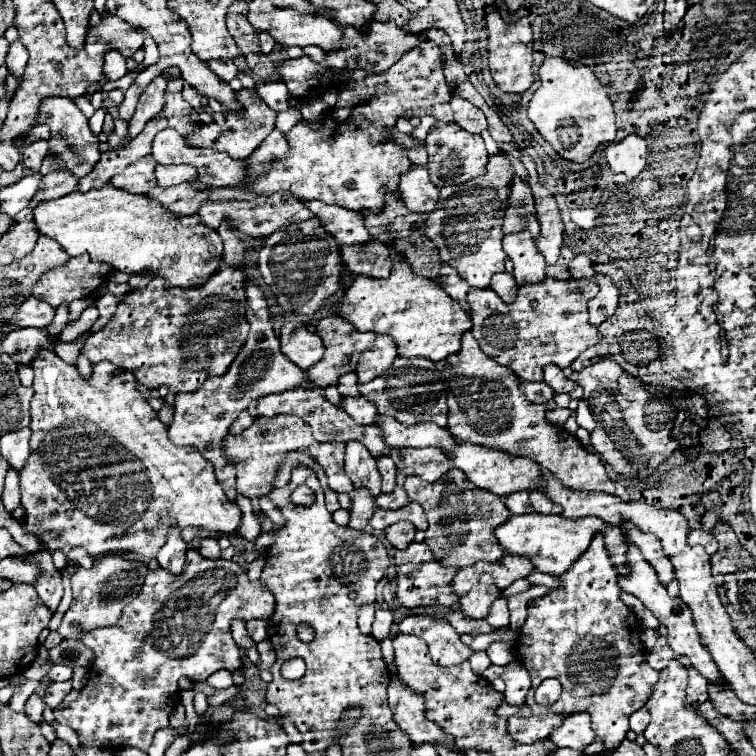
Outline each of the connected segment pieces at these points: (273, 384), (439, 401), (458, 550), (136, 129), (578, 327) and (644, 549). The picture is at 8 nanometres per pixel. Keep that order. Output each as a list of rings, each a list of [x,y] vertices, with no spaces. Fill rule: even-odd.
[[[251,281],[245,283],[245,317],[251,325],[249,339],[229,371],[221,377],[209,377],[199,389],[189,393],[177,393],[175,395],[175,417],[169,425],[169,439],[175,445],[193,445],[201,451],[201,455],[215,465],[217,481],[223,485],[223,491],[227,493],[229,501],[235,501],[235,467],[229,465],[229,461],[223,457],[223,437],[229,433],[229,425],[239,417],[241,411],[247,409],[247,405],[263,395],[269,393],[283,393],[291,387],[299,387],[303,381],[307,381],[307,373],[293,365],[281,351],[279,351],[279,339],[271,327],[267,301],[261,289],[253,285]]]
[[[371,381],[365,385],[359,385],[359,393],[377,405],[379,415],[391,415],[393,419],[397,419],[403,425],[415,425],[415,423],[425,423],[425,421],[431,421],[441,427],[447,425],[447,403],[445,403],[445,395],[443,395],[439,383],[423,383],[423,385],[393,387],[393,389],[387,387],[387,389],[375,393],[375,381]]]
[[[453,469],[435,483],[419,481],[419,477],[407,477],[405,491],[409,499],[419,503],[427,513],[429,529],[425,531],[425,541],[441,565],[469,567],[477,561],[497,563],[503,559],[505,551],[499,541],[495,541],[495,529],[503,525],[511,513],[503,499],[471,485],[463,471]]]
[[[155,77],[149,87],[143,91],[143,95],[139,97],[135,115],[129,121],[129,135],[137,137],[143,127],[147,125],[147,121],[151,121],[155,115],[161,113],[163,105],[165,105],[165,89],[167,89],[167,81],[163,77]]]
[[[543,279],[541,283],[521,285],[513,305],[505,305],[491,289],[469,287],[467,303],[475,323],[475,339],[481,351],[515,371],[521,381],[543,381],[543,367],[555,363],[561,369],[569,367],[579,353],[597,345],[603,337],[589,322],[587,302],[599,291],[589,279]],[[576,282],[581,292],[567,291],[567,285]]]
[[[623,521],[623,529],[627,531],[631,543],[641,551],[643,559],[657,571],[659,575],[659,581],[663,581],[665,585],[673,579],[675,571],[673,571],[673,565],[671,565],[671,559],[663,553],[663,547],[661,543],[657,541],[655,535],[645,535],[641,533],[639,529],[635,529],[635,525],[631,525],[629,521]]]

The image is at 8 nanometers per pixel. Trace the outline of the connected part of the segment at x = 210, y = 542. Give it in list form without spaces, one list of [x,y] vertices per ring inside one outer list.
[[[213,537],[203,539],[201,545],[199,545],[199,553],[201,553],[203,557],[207,557],[207,559],[219,559],[221,549],[219,549],[219,545],[217,545],[215,541],[217,541],[217,539],[213,539]]]

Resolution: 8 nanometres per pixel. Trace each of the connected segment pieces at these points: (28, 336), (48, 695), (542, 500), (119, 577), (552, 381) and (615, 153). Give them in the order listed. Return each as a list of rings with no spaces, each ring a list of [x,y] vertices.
[[[15,329],[3,335],[3,351],[17,363],[29,365],[41,349],[55,349],[55,343],[51,343],[39,329]]]
[[[71,681],[53,683],[53,685],[51,685],[51,687],[45,691],[43,701],[45,701],[45,703],[51,707],[51,709],[57,709],[69,691],[71,691]]]
[[[533,491],[531,493],[531,505],[541,515],[561,515],[563,513],[559,509],[559,505],[555,505],[545,493],[539,493],[539,491]]]
[[[103,557],[103,561],[95,563],[91,569],[83,569],[79,567],[73,575],[71,575],[71,587],[73,587],[73,605],[69,607],[69,611],[65,613],[61,625],[59,625],[59,633],[63,639],[81,639],[81,635],[89,629],[95,627],[107,627],[107,625],[115,625],[121,617],[121,611],[125,609],[125,605],[129,605],[147,575],[147,563],[139,563],[139,561],[127,561],[121,557]]]
[[[549,365],[545,371],[547,371],[547,383],[553,387],[555,393],[571,393],[575,389],[575,383],[567,379],[559,367]]]
[[[627,135],[619,143],[611,143],[605,149],[607,163],[613,173],[623,173],[629,179],[635,179],[647,165],[647,143],[639,135]]]

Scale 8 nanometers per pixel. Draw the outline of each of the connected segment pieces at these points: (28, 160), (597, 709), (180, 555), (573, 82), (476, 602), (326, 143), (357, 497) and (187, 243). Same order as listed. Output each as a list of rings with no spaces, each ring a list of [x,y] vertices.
[[[35,141],[33,145],[23,149],[21,163],[31,171],[39,171],[45,155],[47,155],[47,141]]]
[[[599,535],[593,541],[595,543],[591,543],[583,557],[575,561],[575,565],[563,577],[559,577],[563,581],[563,587],[553,589],[549,595],[541,599],[535,599],[533,605],[527,609],[529,615],[517,639],[517,655],[531,675],[531,691],[535,691],[539,683],[547,677],[555,677],[561,681],[561,699],[547,709],[555,713],[589,713],[593,721],[591,727],[595,731],[595,739],[603,741],[607,749],[615,749],[615,745],[621,745],[629,731],[631,713],[641,709],[647,703],[647,697],[651,697],[651,687],[659,679],[659,671],[647,665],[643,645],[639,639],[641,625],[637,617],[627,609],[627,605],[619,599],[619,573],[611,565],[611,557],[603,545],[603,537]]]
[[[171,527],[167,535],[167,543],[157,553],[159,565],[169,573],[179,575],[185,565],[185,553],[187,553],[187,543],[181,539],[179,527]]]
[[[547,57],[539,69],[539,79],[541,87],[529,103],[529,119],[561,159],[583,163],[601,143],[615,139],[615,111],[591,67],[573,67],[561,57]]]
[[[473,585],[473,589],[459,599],[459,611],[471,619],[485,619],[491,603],[501,597],[495,585]]]
[[[433,41],[417,45],[381,75],[355,69],[349,75],[349,87],[339,91],[339,99],[335,107],[327,111],[323,125],[311,129],[305,123],[297,123],[287,131],[285,137],[291,151],[287,151],[283,161],[271,165],[271,173],[253,181],[251,189],[263,195],[285,189],[301,201],[319,199],[327,205],[339,205],[351,211],[369,209],[379,213],[385,205],[385,193],[399,197],[399,177],[411,167],[405,149],[399,147],[393,137],[397,119],[431,115],[439,121],[453,122],[454,113],[449,107],[451,97],[443,75],[441,51]]]
[[[355,489],[349,527],[351,529],[363,529],[367,525],[367,521],[371,519],[371,515],[373,515],[373,507],[375,507],[375,501],[369,495],[369,491],[367,489]]]
[[[107,183],[103,189],[91,189],[89,193],[69,193],[55,201],[43,201],[35,207],[35,223],[41,235],[53,237],[71,257],[89,255],[91,261],[111,263],[115,269],[125,273],[155,273],[171,281],[171,287],[193,289],[203,285],[213,273],[219,271],[223,257],[223,243],[217,231],[199,223],[197,215],[179,217],[169,213],[159,201],[149,199],[147,195],[131,195]]]

